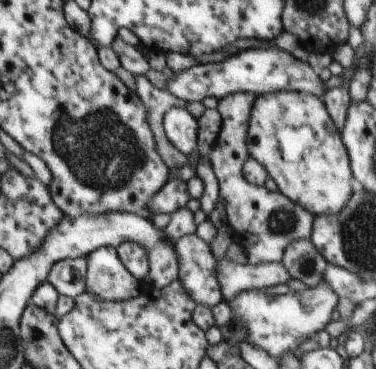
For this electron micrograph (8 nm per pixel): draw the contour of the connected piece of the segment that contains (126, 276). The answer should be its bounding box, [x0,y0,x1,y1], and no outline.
[86,246,140,302]

